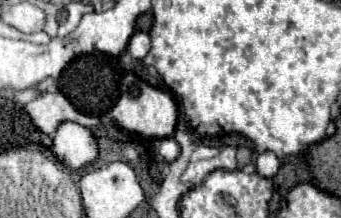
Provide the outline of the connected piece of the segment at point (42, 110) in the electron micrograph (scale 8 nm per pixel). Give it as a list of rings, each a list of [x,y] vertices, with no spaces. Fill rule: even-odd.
[[[62,92],[40,94],[36,100],[28,102],[24,110],[30,116],[32,124],[48,136],[54,134],[62,122],[76,122],[86,128],[94,128],[100,124],[98,116],[86,116],[78,112]]]

